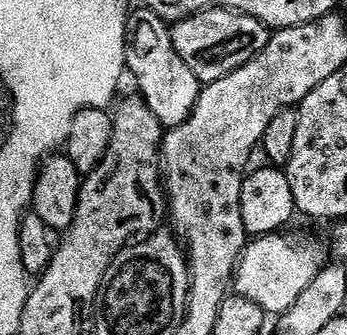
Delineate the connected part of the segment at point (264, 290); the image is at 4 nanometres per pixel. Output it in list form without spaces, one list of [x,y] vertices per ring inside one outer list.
[[[291,232],[267,234],[248,242],[235,271],[233,287],[236,294],[251,299],[269,315],[280,315],[289,311],[325,266],[323,247],[318,239]]]

